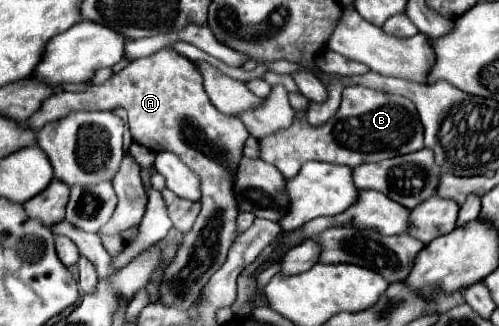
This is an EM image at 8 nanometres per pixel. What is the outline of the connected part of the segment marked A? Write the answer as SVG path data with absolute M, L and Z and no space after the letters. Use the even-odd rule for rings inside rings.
M158 50L152 56L154 58L146 56L130 62L106 82L92 84L84 92L60 92L50 96L44 100L40 110L36 110L36 114L32 114L32 118L20 126L38 132L46 122L64 118L74 110L126 108L134 142L154 152L172 150L186 166L196 170L202 180L202 210L192 230L184 234L184 242L176 258L164 270L164 280L160 286L160 298L164 298L166 304L188 308L198 298L198 292L210 280L214 270L222 266L228 248L236 238L238 210L232 194L232 180L238 160L242 158L242 146L250 134L236 116L222 114L212 106L194 62L178 56L172 50Z

